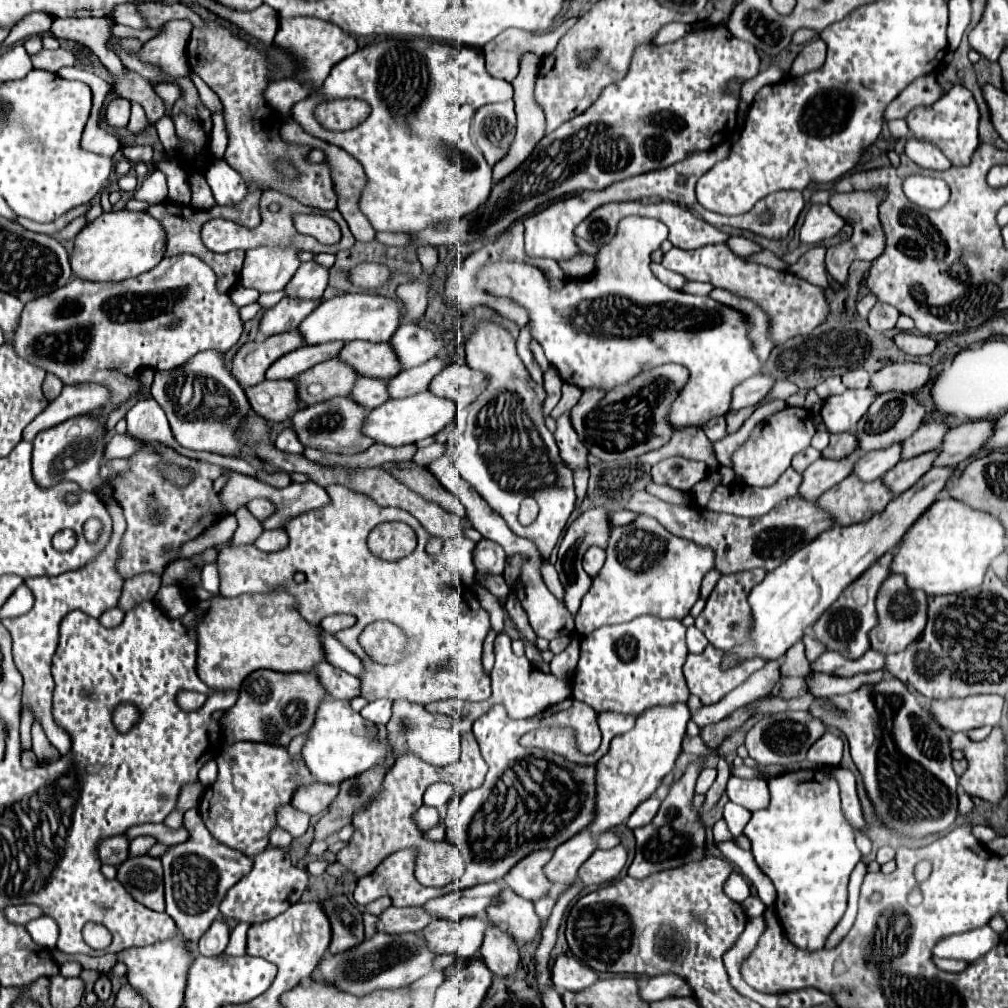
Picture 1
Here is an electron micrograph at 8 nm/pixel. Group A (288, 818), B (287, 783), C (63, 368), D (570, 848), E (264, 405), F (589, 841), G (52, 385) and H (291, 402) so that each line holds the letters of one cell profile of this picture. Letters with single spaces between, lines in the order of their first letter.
A
B
C
D F
E H
G

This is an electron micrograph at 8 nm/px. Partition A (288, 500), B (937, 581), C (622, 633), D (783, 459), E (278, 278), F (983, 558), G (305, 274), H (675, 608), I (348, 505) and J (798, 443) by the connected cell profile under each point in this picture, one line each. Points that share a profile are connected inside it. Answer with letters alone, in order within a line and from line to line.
A
B F
C
D J
E
G
H
I

